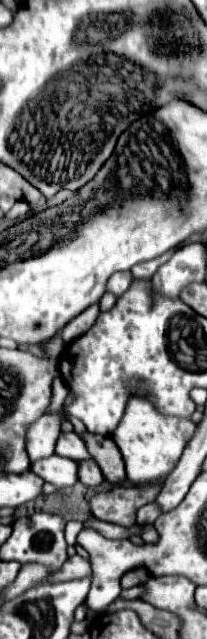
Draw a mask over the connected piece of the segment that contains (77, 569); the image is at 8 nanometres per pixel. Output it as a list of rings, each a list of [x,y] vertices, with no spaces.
[[[70,557],[62,569],[54,575],[54,581],[70,581],[88,575],[88,561],[82,557]]]

